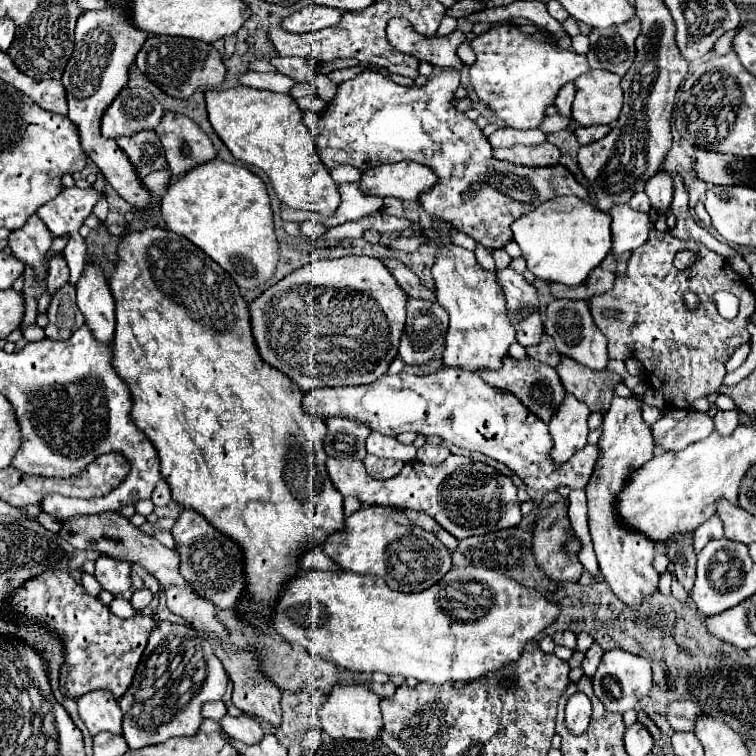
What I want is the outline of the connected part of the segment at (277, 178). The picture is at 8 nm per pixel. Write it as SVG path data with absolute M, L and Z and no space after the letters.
M241 85L225 91L207 89L205 99L215 133L229 147L235 159L255 165L269 175L283 205L291 209L317 211L321 215L335 213L335 207L339 205L337 185L319 159L315 139L303 123L301 109L289 95Z

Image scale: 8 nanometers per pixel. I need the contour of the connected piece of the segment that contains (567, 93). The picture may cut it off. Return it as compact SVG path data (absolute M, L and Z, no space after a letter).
M565 83L555 99L555 105L559 109L561 115L571 115L571 103L573 103L573 95L575 95L575 83Z

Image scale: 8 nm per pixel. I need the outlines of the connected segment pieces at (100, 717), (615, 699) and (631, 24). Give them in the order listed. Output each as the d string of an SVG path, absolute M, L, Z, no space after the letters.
M91 691L81 695L79 699L79 717L87 725L91 735L97 735L101 731L109 731L115 735L121 735L121 707L119 701L109 691Z
M607 651L597 667L597 673L593 677L593 691L597 695L597 699L607 707L607 711L615 711L615 713L625 713L629 709L635 707L635 703L639 703L649 691L651 691L651 665L647 659L637 657L633 653L627 651Z
M637 17L607 29L591 29L591 47L587 53L591 69L605 69L625 75L635 59L635 39L639 31L641 23Z

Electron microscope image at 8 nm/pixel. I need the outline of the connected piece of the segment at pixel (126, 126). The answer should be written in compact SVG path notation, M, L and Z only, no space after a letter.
M125 87L105 111L101 133L107 139L131 137L139 131L155 129L161 117L163 107L147 89Z

